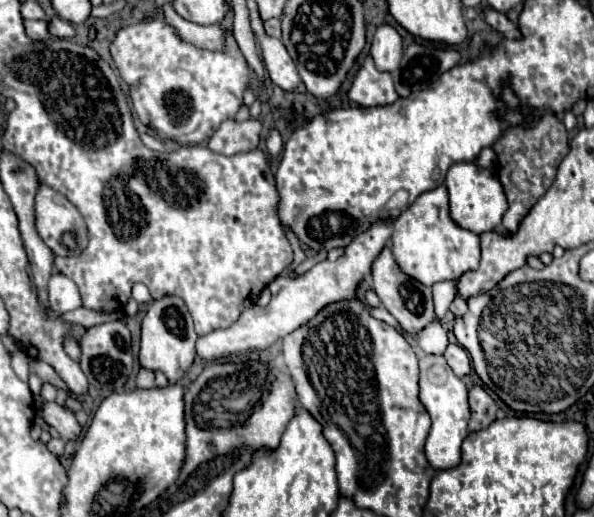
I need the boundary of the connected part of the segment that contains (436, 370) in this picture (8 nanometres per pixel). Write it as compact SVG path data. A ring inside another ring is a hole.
M433 354L421 356L419 358L419 368L421 368L419 398L425 404L431 420L433 420L433 426L431 426L427 442L425 442L427 460L431 462L431 466L435 470L453 468L461 462L461 444L463 444L465 436L469 434L467 432L467 422L469 422L469 416L471 416L469 404L467 404L469 388L461 378L457 378L453 374L453 370L449 370L449 364L445 362L443 356L433 356Z

